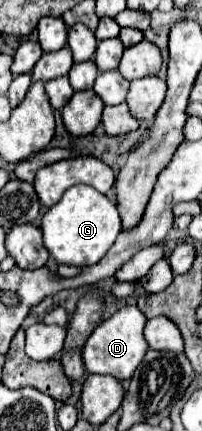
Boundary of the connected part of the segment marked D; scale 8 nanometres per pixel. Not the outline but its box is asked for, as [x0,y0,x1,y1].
[84,305,148,381]

